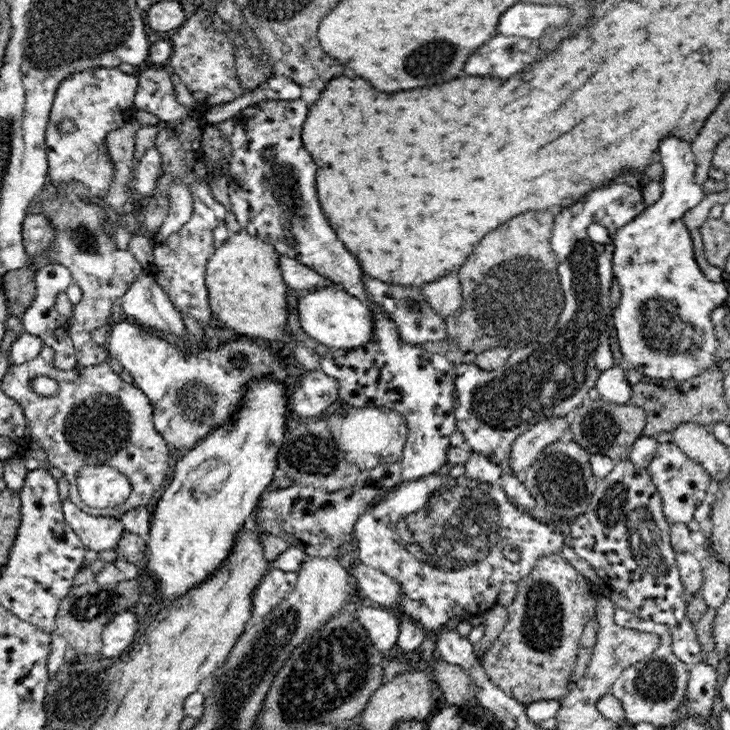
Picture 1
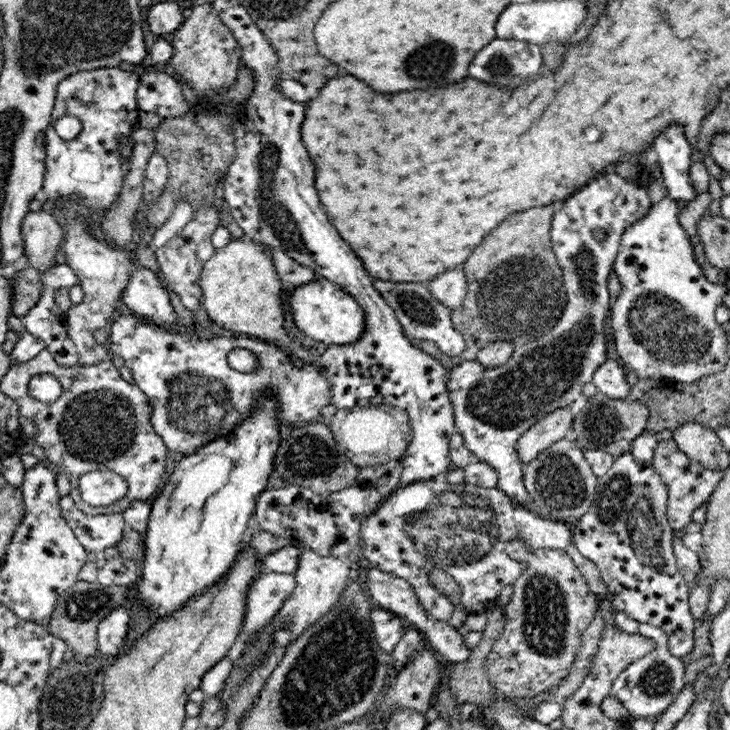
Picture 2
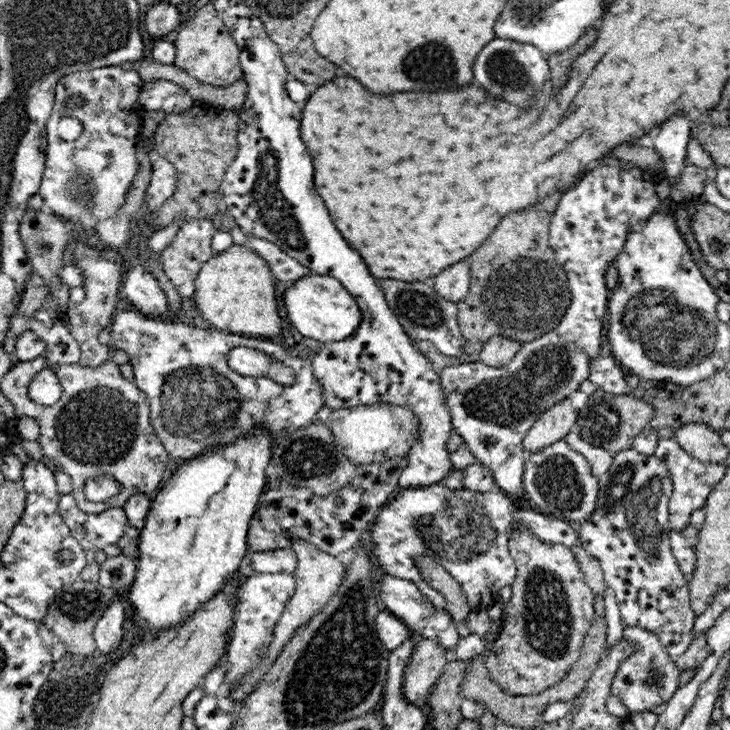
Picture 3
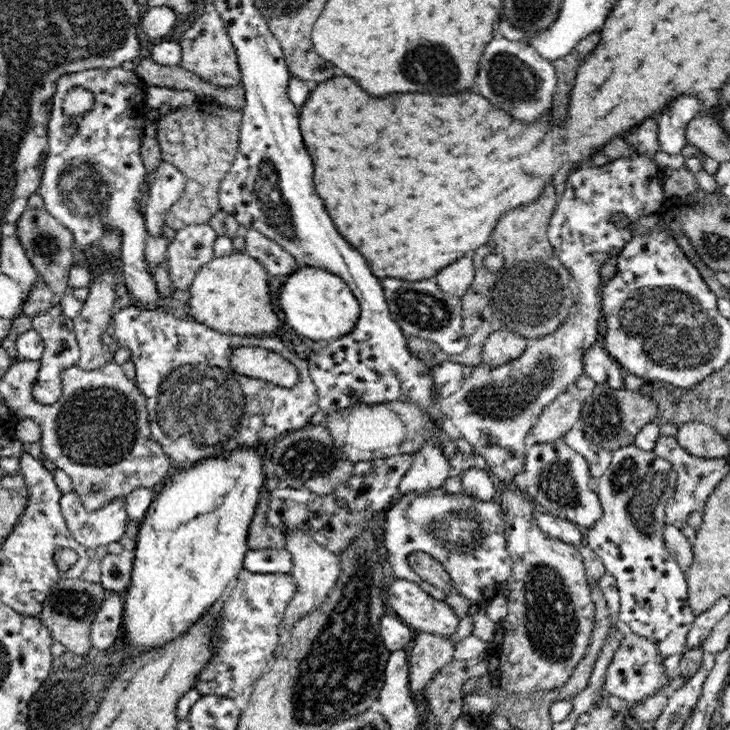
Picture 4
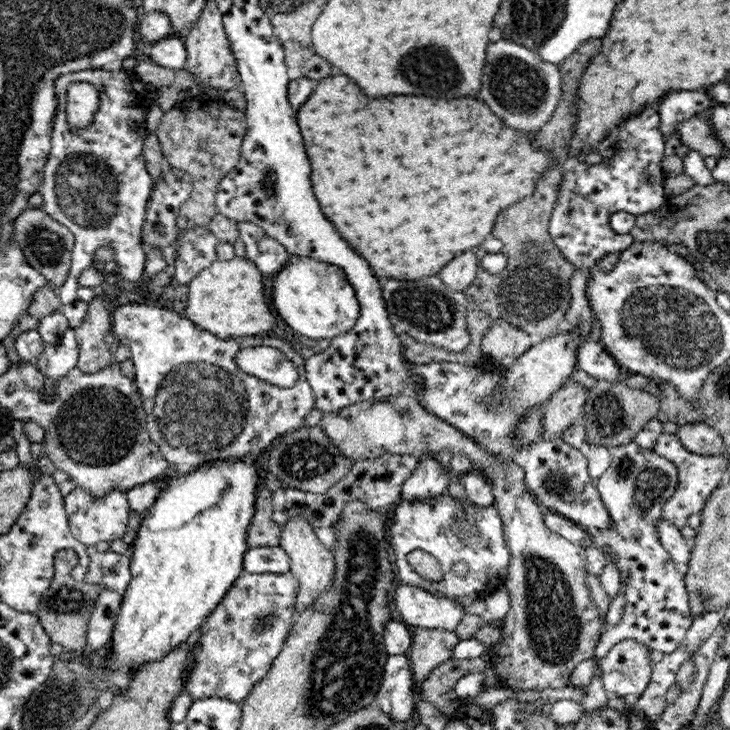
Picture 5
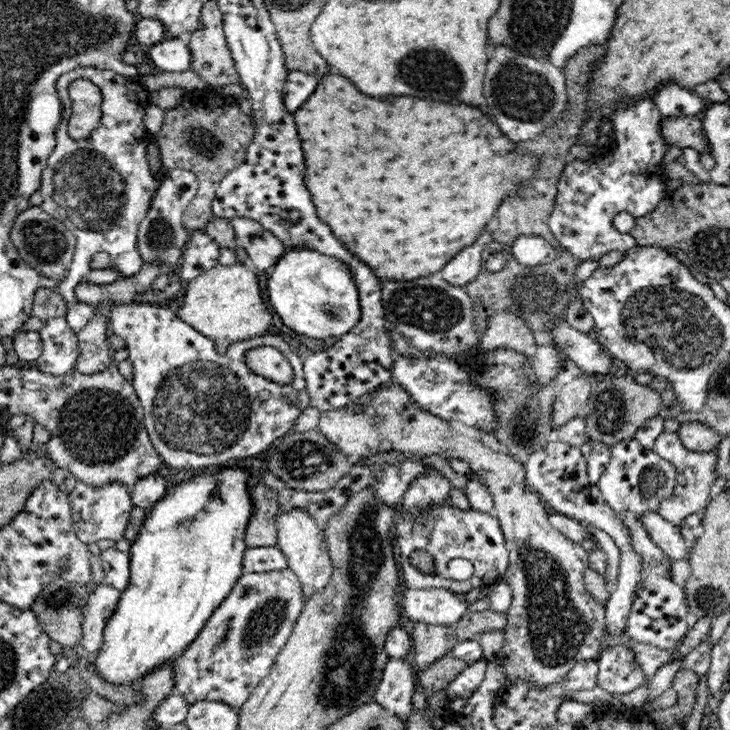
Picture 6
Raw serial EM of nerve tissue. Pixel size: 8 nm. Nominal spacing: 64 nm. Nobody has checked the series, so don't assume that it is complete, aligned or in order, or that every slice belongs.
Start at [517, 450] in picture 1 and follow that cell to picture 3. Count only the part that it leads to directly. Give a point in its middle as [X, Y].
[558, 422]

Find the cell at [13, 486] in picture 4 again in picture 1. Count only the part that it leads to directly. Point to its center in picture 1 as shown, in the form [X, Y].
[8, 513]

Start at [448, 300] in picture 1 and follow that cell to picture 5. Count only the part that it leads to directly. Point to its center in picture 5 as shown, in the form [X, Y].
[459, 275]

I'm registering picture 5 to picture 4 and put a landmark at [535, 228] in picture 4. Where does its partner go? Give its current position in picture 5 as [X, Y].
[535, 228]

